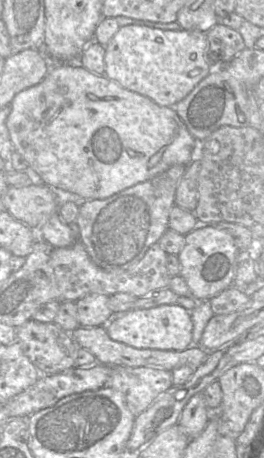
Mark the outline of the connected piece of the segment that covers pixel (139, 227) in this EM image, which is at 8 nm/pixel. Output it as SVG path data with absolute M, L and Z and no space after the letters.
M173 165L156 177L138 183L106 199L88 200L79 207L76 222L79 226L78 240L84 245L95 265L108 272L118 272L136 264L148 248L159 241L169 229L170 211L175 205L177 186L186 170L186 165Z

